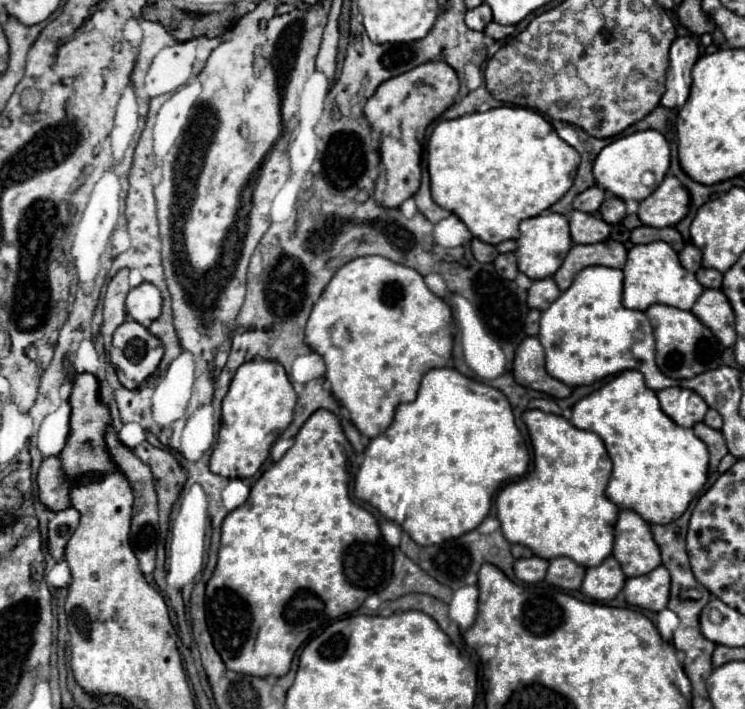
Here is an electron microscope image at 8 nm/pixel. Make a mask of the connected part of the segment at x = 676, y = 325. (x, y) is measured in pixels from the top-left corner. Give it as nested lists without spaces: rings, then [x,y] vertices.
[[[652,305],[646,309],[646,315],[654,327],[656,365],[660,367],[660,371],[666,377],[690,379],[698,373],[716,369],[720,365],[722,347],[720,347],[718,339],[690,311],[680,311],[676,307],[668,307],[668,305]]]

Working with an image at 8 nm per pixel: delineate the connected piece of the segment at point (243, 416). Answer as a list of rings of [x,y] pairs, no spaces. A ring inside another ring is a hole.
[[[254,359],[240,365],[222,403],[222,423],[216,447],[210,455],[210,471],[226,479],[252,477],[268,459],[272,443],[290,425],[294,405],[296,393],[280,363]]]

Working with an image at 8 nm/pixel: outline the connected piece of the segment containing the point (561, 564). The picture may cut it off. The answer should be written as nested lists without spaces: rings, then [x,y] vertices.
[[[556,557],[550,559],[548,565],[548,573],[546,573],[546,581],[558,589],[566,589],[566,591],[574,591],[580,587],[582,579],[584,579],[584,567],[576,565],[572,559],[568,557]]]

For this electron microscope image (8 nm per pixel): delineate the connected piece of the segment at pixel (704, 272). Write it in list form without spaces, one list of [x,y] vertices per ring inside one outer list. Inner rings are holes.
[[[700,269],[696,273],[696,279],[700,281],[702,287],[710,287],[710,289],[720,289],[722,285],[722,273],[716,269]]]

